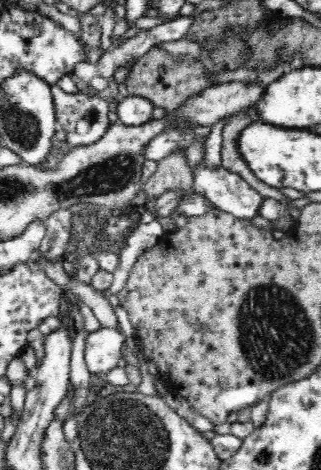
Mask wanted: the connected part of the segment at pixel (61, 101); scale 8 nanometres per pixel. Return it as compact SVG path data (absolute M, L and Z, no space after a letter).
M59 86L51 87L55 98L57 122L61 124L66 133L69 147L87 145L97 141L109 125L109 103L101 97L74 91L73 94L64 92Z

